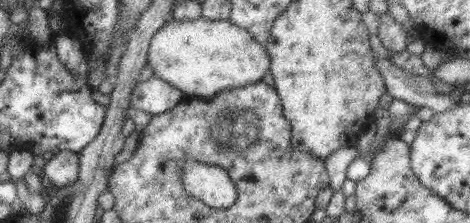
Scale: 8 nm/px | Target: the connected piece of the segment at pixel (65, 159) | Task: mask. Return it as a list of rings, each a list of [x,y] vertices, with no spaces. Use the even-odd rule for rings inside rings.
[[[59,151],[43,165],[40,176],[46,183],[58,188],[73,183],[79,173],[79,155],[71,151]]]

